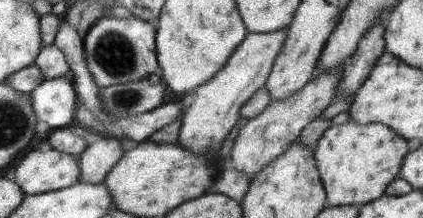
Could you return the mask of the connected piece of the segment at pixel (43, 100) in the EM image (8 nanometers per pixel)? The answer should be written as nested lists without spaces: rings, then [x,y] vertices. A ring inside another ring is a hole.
[[[70,76],[55,78],[52,80],[43,80],[31,94],[32,104],[38,119],[38,122],[49,123],[49,127],[63,127],[73,121],[75,107],[79,105],[78,95],[76,94],[74,83]]]

